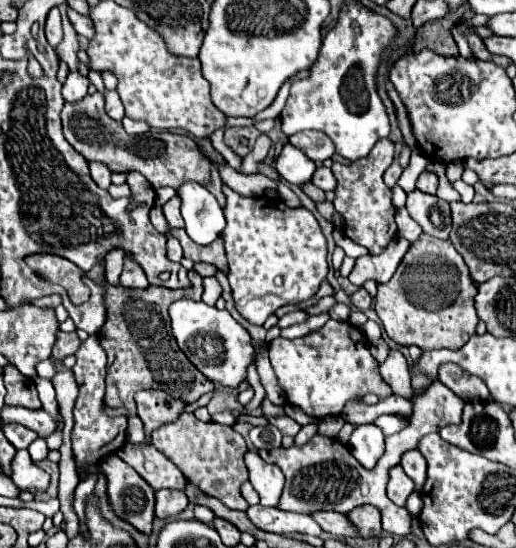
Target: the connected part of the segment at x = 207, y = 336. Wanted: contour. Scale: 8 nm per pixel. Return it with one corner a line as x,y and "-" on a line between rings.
176,300
170,308
172,334
178,340
180,350
186,358
214,384
236,388
246,380
248,366
252,364
254,348
248,330
238,324
228,310
218,310
216,306
208,306
204,302
194,300

